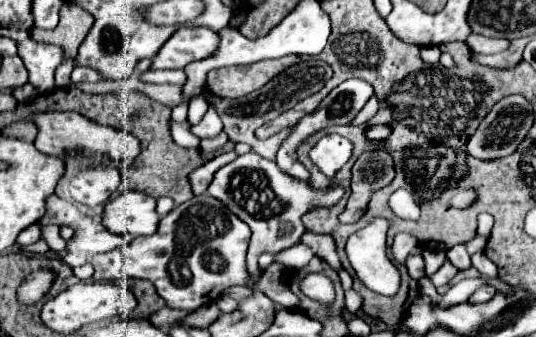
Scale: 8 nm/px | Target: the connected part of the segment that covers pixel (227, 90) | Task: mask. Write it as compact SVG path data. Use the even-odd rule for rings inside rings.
M288 55L278 59L262 60L248 66L226 66L208 72L208 90L226 96L239 98L262 88L288 67L301 61L301 56Z

